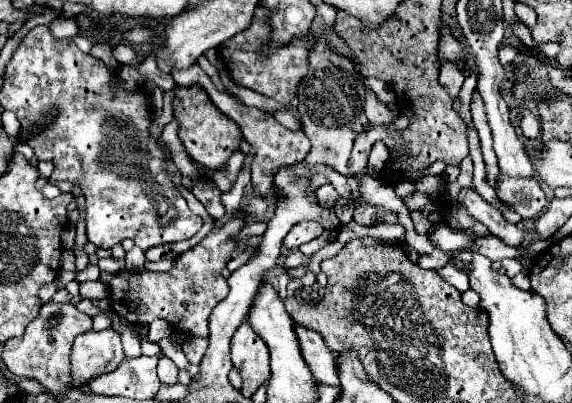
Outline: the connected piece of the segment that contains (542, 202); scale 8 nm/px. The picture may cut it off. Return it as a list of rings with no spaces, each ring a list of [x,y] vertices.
[[[500,176],[496,194],[508,208],[518,212],[522,218],[536,220],[540,212],[546,208],[546,194],[536,180]]]

